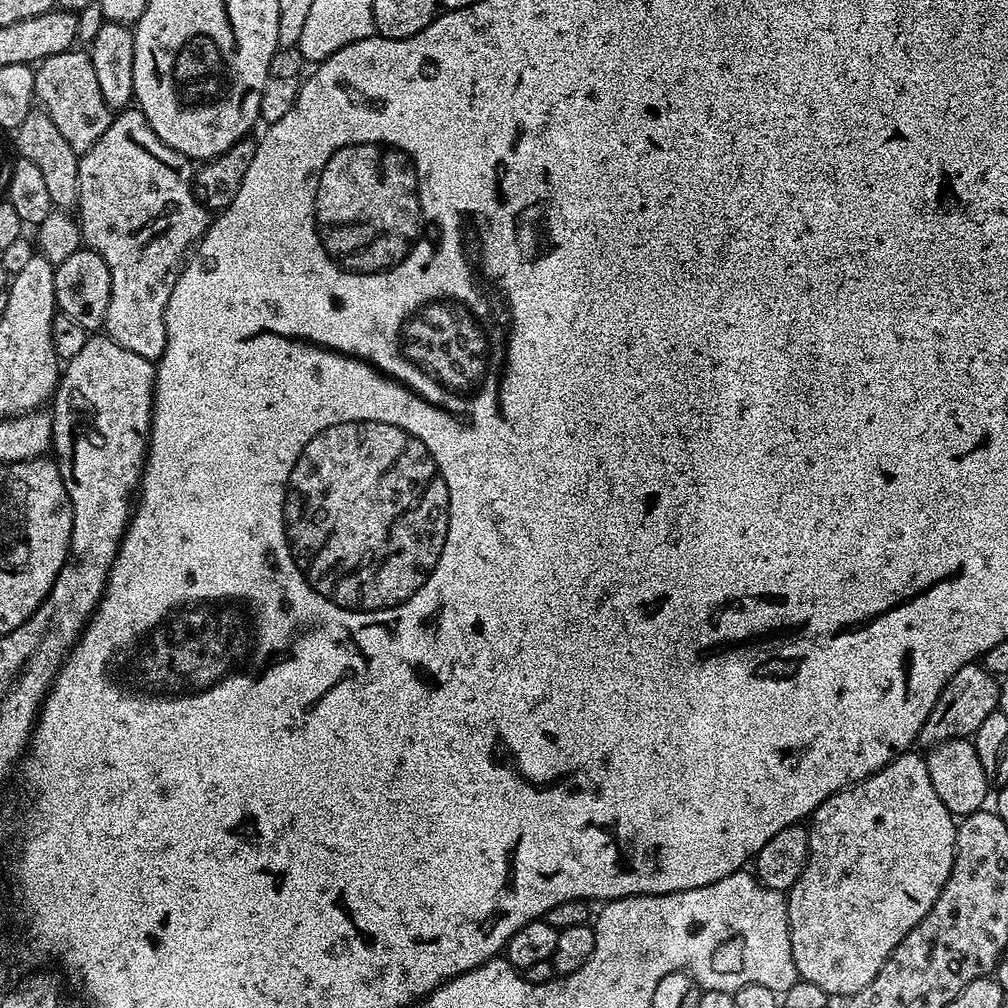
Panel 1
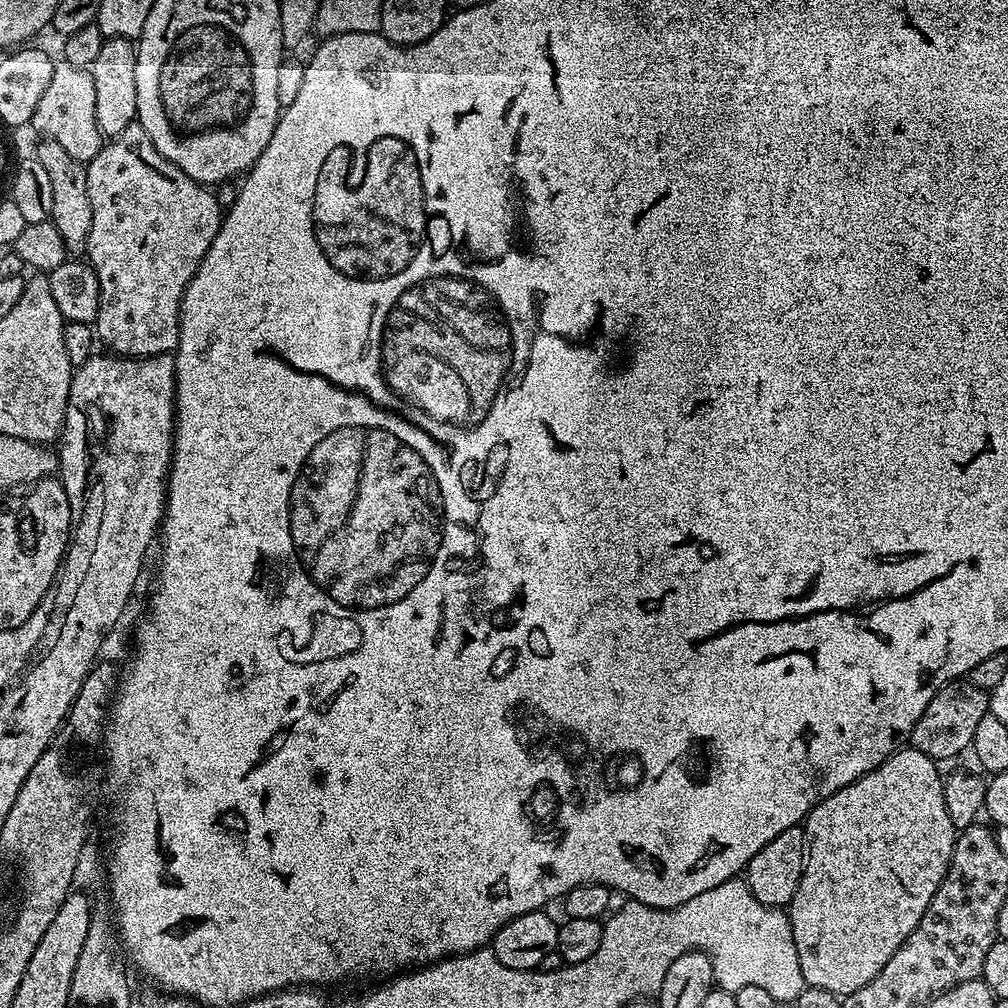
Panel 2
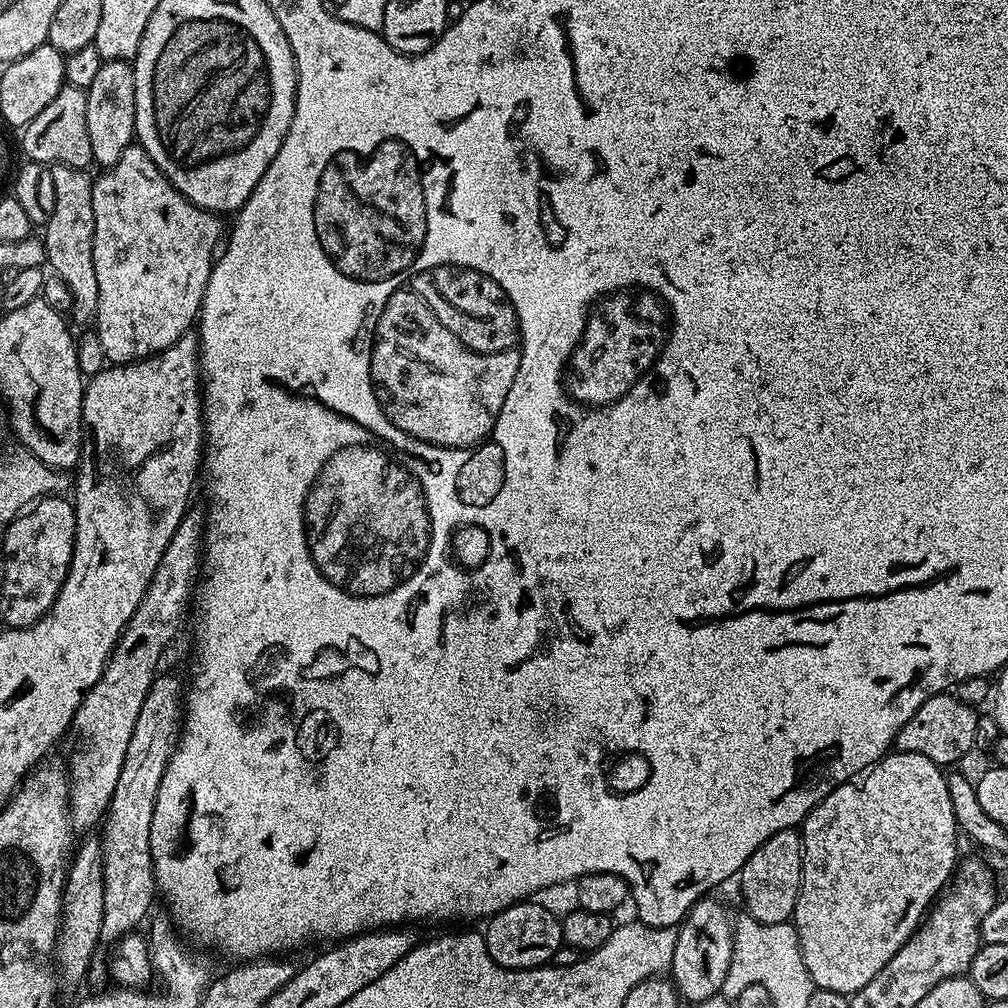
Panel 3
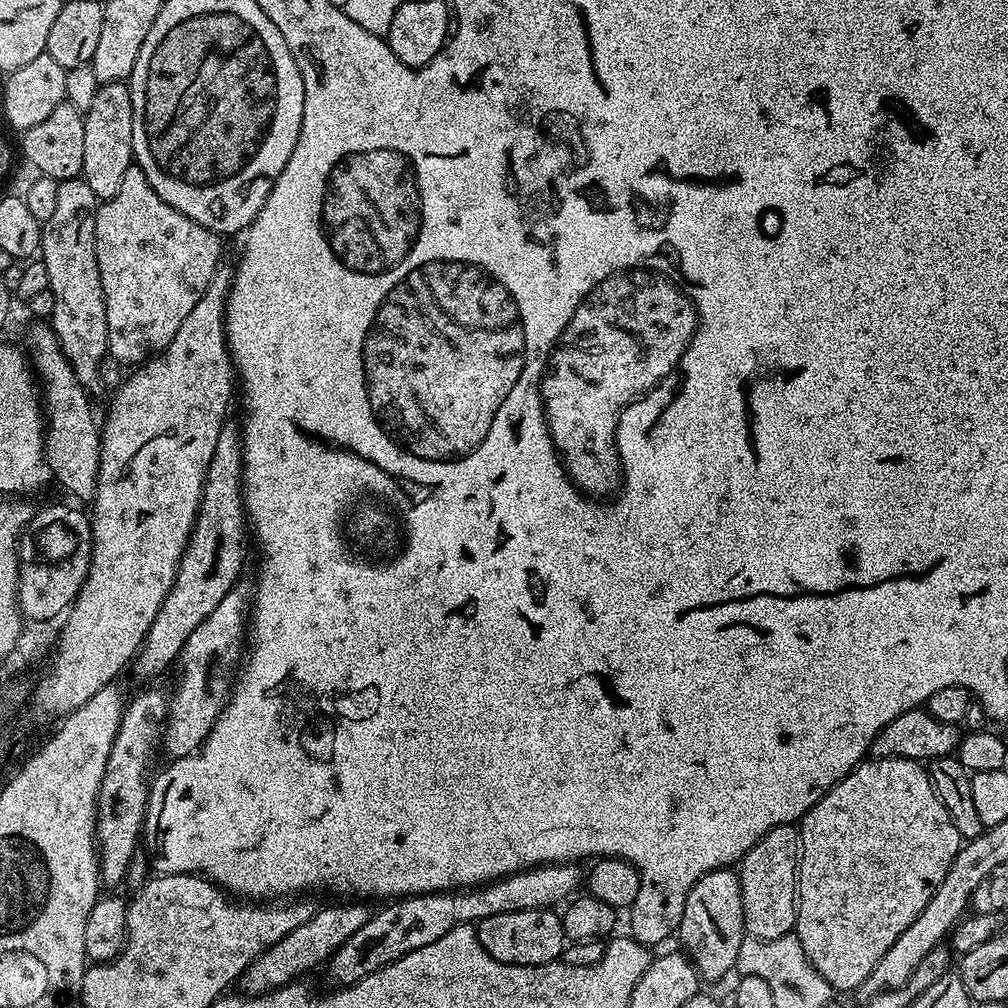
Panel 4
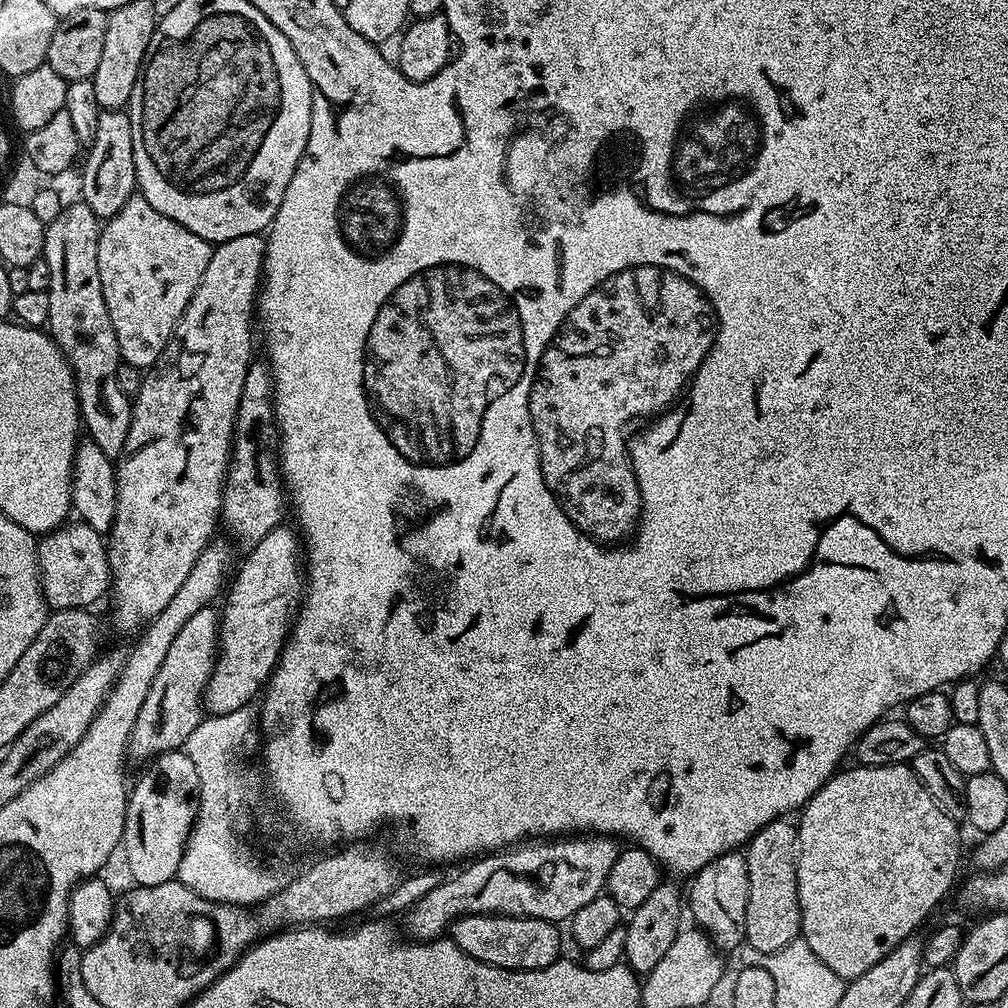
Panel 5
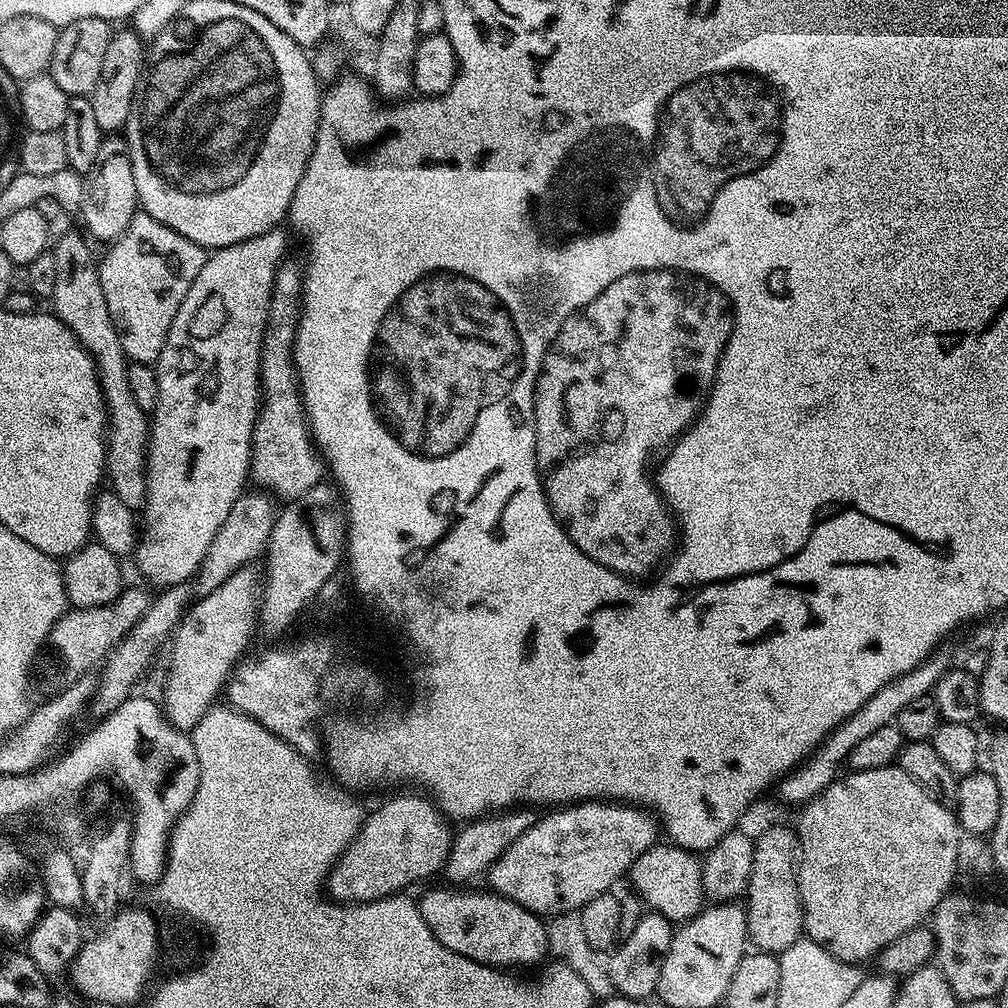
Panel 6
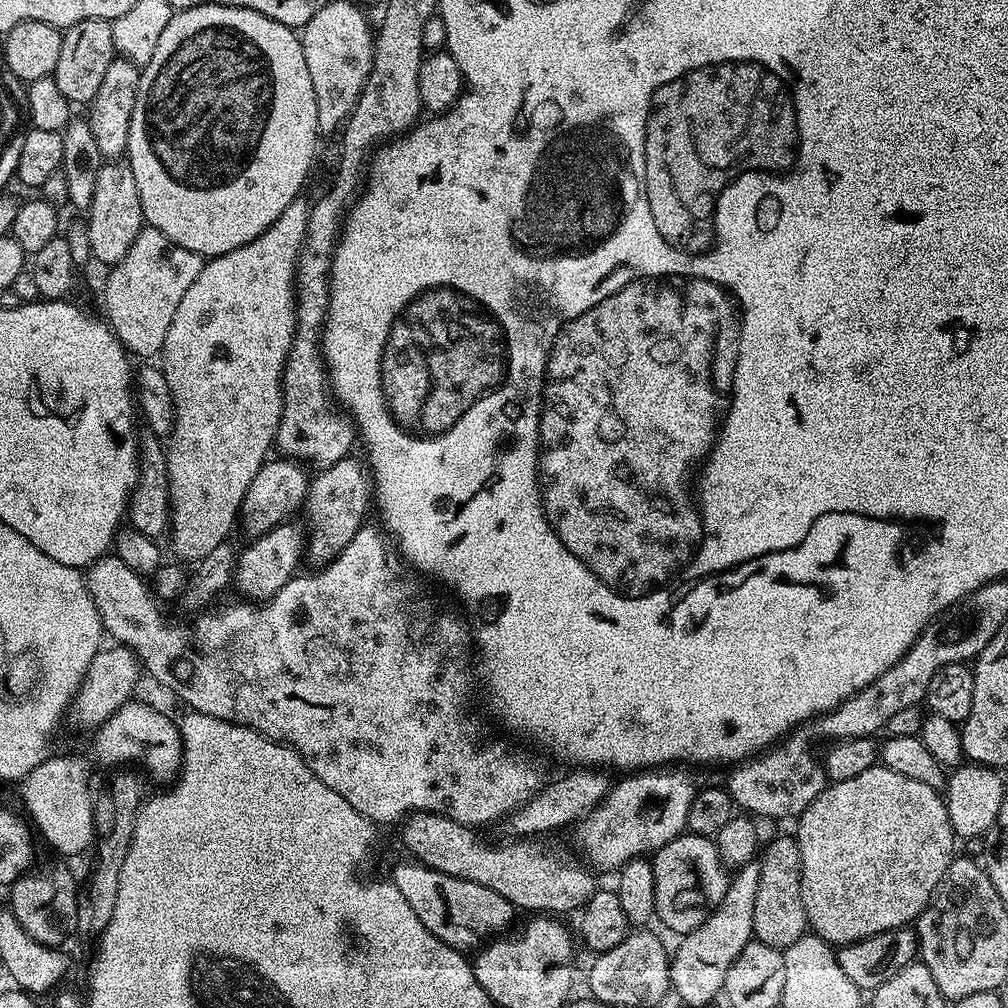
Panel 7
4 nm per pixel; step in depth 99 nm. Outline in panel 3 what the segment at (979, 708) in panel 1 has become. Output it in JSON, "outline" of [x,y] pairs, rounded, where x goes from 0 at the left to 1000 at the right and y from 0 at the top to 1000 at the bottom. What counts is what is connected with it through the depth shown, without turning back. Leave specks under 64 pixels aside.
{"outline":[[[933,687],[929,690],[924,690],[919,696],[915,696],[907,712],[903,712],[903,716],[899,716],[895,724],[891,724],[887,739],[888,745],[915,748],[915,752],[923,752],[923,756],[934,760],[951,759],[948,757],[964,741],[969,741],[968,725],[971,715],[969,703],[958,700],[958,696],[954,696],[946,688]]]}

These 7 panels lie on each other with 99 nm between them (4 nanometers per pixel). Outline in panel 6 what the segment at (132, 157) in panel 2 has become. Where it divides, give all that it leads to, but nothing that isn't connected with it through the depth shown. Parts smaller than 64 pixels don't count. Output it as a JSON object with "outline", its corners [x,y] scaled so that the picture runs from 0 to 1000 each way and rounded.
{"outline":[[[141,208],[129,216],[123,231],[106,246],[107,251],[97,258],[99,283],[101,292],[105,292],[105,308],[109,308],[109,315],[119,332],[123,352],[134,360],[136,357],[139,361],[154,362],[169,331],[169,319],[173,319],[173,312],[177,312],[185,288],[192,284],[192,276],[196,276],[196,268],[200,268],[203,247]]]}

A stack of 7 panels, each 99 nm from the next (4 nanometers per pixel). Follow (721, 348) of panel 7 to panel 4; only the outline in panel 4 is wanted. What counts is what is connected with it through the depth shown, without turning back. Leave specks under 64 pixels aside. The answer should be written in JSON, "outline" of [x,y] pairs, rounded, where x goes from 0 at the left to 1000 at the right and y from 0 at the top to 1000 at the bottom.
{"outline":[[[624,266],[622,270],[611,270],[605,276],[592,278],[590,284],[585,288],[585,292],[581,292],[581,296],[577,296],[573,308],[569,308],[569,315],[565,315],[562,327],[556,332],[556,337],[548,347],[548,352],[544,354],[544,364],[541,365],[540,372],[536,375],[536,400],[540,403],[540,417],[544,420],[544,430],[548,432],[548,440],[552,444],[560,467],[563,470],[563,475],[576,488],[587,494],[603,494],[616,483],[615,451],[609,439],[611,420],[615,417],[615,410],[627,398],[634,397],[640,389],[650,385],[652,381],[662,378],[666,369],[668,372],[672,368],[677,351],[683,340],[687,338],[687,332],[690,330],[690,318],[690,306],[687,303],[684,294],[669,279],[662,278],[656,270],[646,270],[643,266]]]}

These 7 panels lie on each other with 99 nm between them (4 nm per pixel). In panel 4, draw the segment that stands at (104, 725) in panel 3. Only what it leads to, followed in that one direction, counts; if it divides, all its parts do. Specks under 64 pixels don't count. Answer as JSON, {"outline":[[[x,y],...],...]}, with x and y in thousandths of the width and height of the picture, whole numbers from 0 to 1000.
{"outline":[[[223,420],[216,431],[216,442],[212,442],[212,454],[208,454],[208,462],[204,466],[202,486],[198,495],[198,505],[190,523],[185,546],[179,555],[173,577],[153,613],[139,646],[133,652],[133,664],[139,671],[155,671],[166,659],[176,658],[181,641],[188,629],[208,609],[212,609],[212,601],[224,593],[224,589],[239,574],[238,566],[242,563],[242,528],[244,532],[244,513],[240,503],[240,473],[242,470],[242,449],[240,447],[240,425],[237,420]]]}

